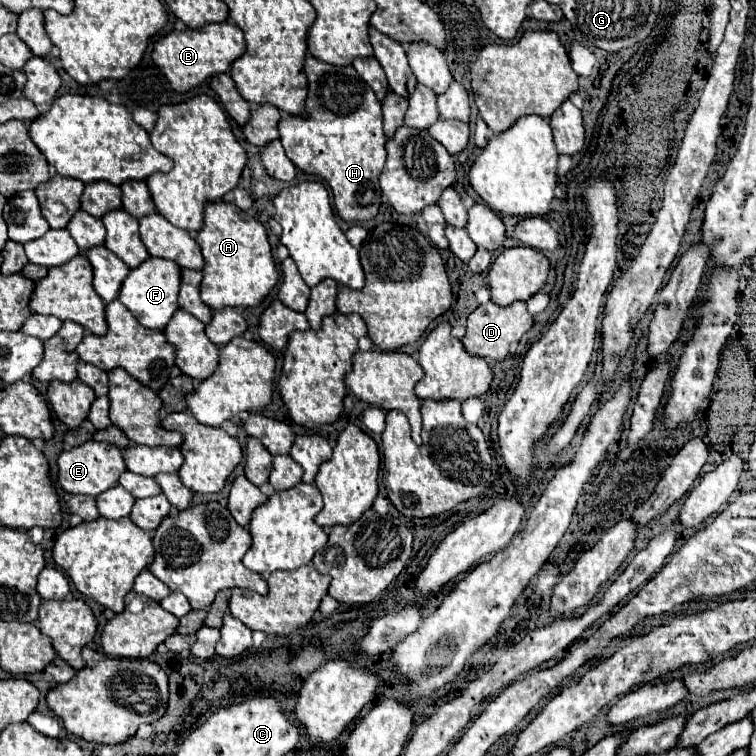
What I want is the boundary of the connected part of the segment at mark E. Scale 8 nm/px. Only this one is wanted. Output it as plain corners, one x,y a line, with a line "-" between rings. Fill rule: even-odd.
87,441
83,445
73,447
71,451
61,451
57,459
57,485
67,493
81,493
97,497
99,493
107,491
109,487
117,485
119,475
125,471
121,449
107,443

